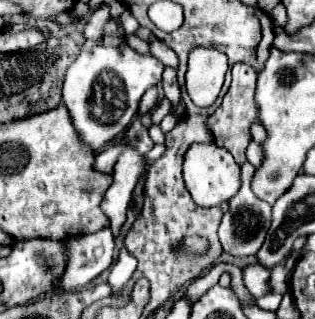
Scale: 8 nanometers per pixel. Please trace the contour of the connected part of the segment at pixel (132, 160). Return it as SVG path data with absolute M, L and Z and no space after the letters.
M127 146L114 166L113 184L109 187L101 202L101 209L110 221L114 239L119 236L119 226L127 217L127 206L131 200L131 192L141 176L145 176L149 162L143 154L135 152L135 148Z

